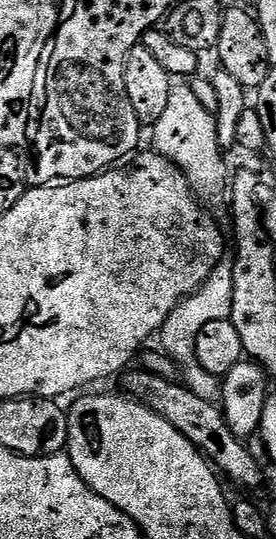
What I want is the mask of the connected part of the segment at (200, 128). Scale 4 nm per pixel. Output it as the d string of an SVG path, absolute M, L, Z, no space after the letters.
M174 86L171 90L171 99L167 102L167 110L163 118L157 124L152 125L155 151L163 158L167 158L187 178L187 182L195 189L196 195L202 201L213 200L221 191L227 188L227 172L225 176L225 160L223 149L219 146L219 134L217 133L217 118L214 113L207 111L206 107L195 98L195 94L189 86Z

